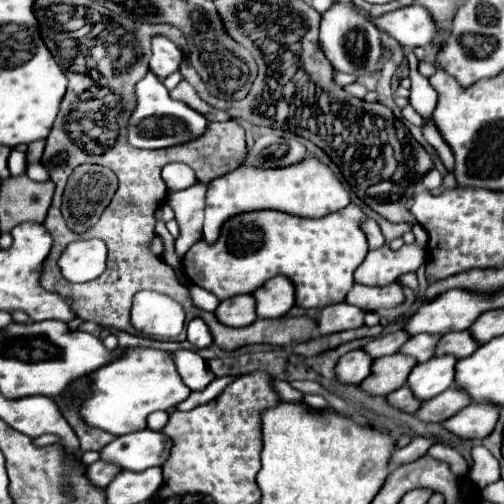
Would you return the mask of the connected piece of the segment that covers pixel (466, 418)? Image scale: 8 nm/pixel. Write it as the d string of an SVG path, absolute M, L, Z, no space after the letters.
M473 402L463 408L455 418L443 422L443 428L461 436L461 438L485 438L493 432L499 420L499 406L479 406Z

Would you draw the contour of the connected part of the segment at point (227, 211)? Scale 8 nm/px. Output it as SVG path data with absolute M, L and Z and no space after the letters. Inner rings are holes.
M307 156L305 162L287 168L275 170L259 170L251 166L241 166L221 178L215 178L209 184L207 192L207 208L201 238L213 244L219 238L219 230L227 218L235 214L243 214L247 210L279 210L293 216L303 218L321 218L331 212L343 210L349 204L349 194L335 178L335 174L321 164L317 158Z

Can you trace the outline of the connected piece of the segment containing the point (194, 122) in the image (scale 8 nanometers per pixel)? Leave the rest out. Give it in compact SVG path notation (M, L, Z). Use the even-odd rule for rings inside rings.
M147 72L137 84L137 108L129 120L129 142L135 148L167 148L167 144L185 144L203 136L207 118L187 104L173 100L159 76Z

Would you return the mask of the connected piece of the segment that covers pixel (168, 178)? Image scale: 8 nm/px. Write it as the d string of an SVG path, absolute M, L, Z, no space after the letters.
M167 164L163 168L163 180L165 180L169 192L185 190L197 182L195 172L187 164Z

